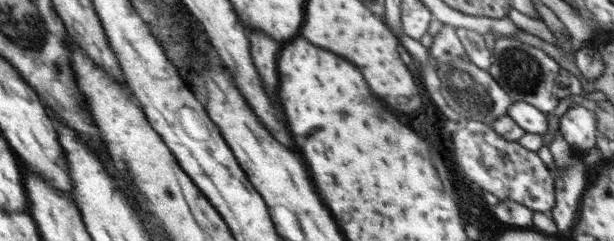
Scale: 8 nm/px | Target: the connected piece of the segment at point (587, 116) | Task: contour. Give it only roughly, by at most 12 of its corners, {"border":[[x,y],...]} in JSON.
{"border":[[572,105],[559,129],[572,150],[596,151],[596,114]]}

